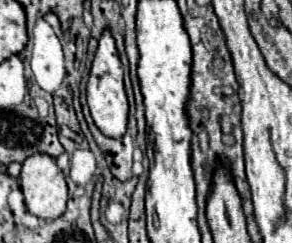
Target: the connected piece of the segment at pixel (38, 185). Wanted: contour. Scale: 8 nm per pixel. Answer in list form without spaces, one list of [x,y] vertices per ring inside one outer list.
[[[36,153],[22,163],[20,189],[28,211],[40,219],[52,221],[66,211],[66,179],[50,155]]]

